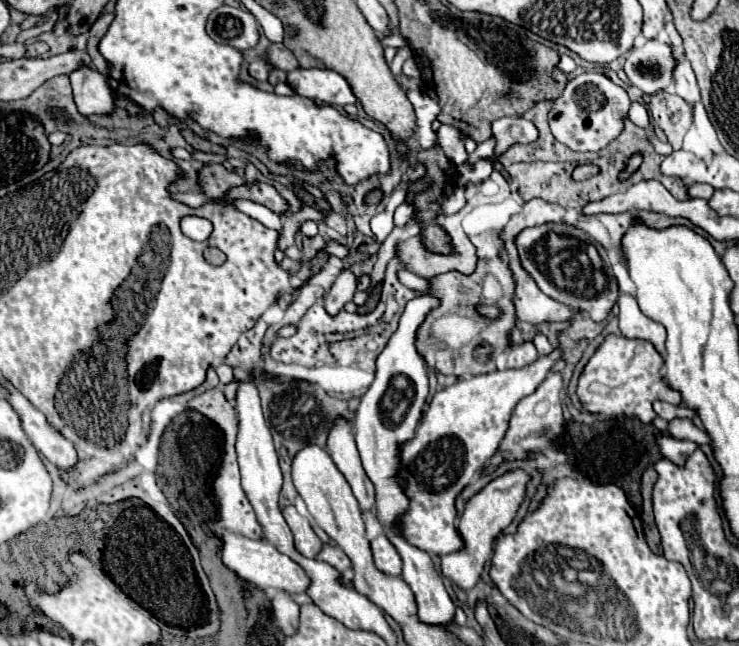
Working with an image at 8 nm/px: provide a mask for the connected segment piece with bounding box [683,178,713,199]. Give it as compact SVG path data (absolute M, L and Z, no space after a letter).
M684 178L683 183L689 187L689 195L691 197L703 197L709 199L713 195L713 187L707 183L691 182L689 179Z

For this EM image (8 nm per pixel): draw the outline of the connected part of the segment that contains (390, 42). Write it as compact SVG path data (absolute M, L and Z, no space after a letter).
M395 31L391 37L381 37L381 45L383 47L395 47L395 49L409 47L407 39L403 39L403 35L399 35L399 31Z

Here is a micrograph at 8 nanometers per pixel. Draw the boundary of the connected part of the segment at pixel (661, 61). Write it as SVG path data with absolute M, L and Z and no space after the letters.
M653 39L627 53L625 73L631 85L641 89L645 95L665 89L665 85L671 83L671 71L673 59L669 43Z

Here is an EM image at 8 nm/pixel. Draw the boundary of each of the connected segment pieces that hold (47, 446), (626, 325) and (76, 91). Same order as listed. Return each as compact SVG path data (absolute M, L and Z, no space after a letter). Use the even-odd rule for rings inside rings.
M9 381L3 383L5 397L11 403L11 407L21 417L21 427L31 439L31 443L57 467L71 467L77 461L77 453L73 451L71 443L53 427L49 427L43 413L39 413Z
M621 295L619 301L619 327L625 337L639 337L647 339L655 345L655 349L663 355L665 351L665 327L649 319L641 313L635 297Z
M79 67L71 75L71 87L73 87L73 97L79 109L87 109L85 113L105 113L109 115L113 111L113 93L109 89L107 77L101 75L93 67ZM87 93L87 95L81 95ZM87 101L87 107L83 105Z

